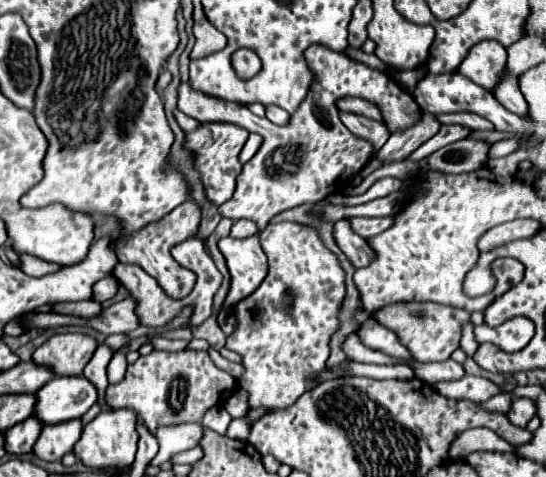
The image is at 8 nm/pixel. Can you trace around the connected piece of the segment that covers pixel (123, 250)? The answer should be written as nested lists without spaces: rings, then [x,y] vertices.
[[[185,201],[183,205],[175,207],[171,213],[167,213],[167,217],[163,217],[163,221],[155,221],[151,225],[145,225],[145,229],[139,229],[135,233],[131,233],[131,237],[123,239],[123,241],[115,241],[117,245],[117,259],[119,263],[127,263],[127,265],[139,265],[145,273],[149,273],[151,277],[155,277],[159,281],[159,285],[163,287],[163,291],[173,297],[173,299],[183,299],[189,295],[189,291],[195,285],[195,273],[181,267],[173,257],[171,257],[171,247],[175,247],[177,243],[193,237],[197,233],[201,221],[201,211],[195,205],[195,201]]]

